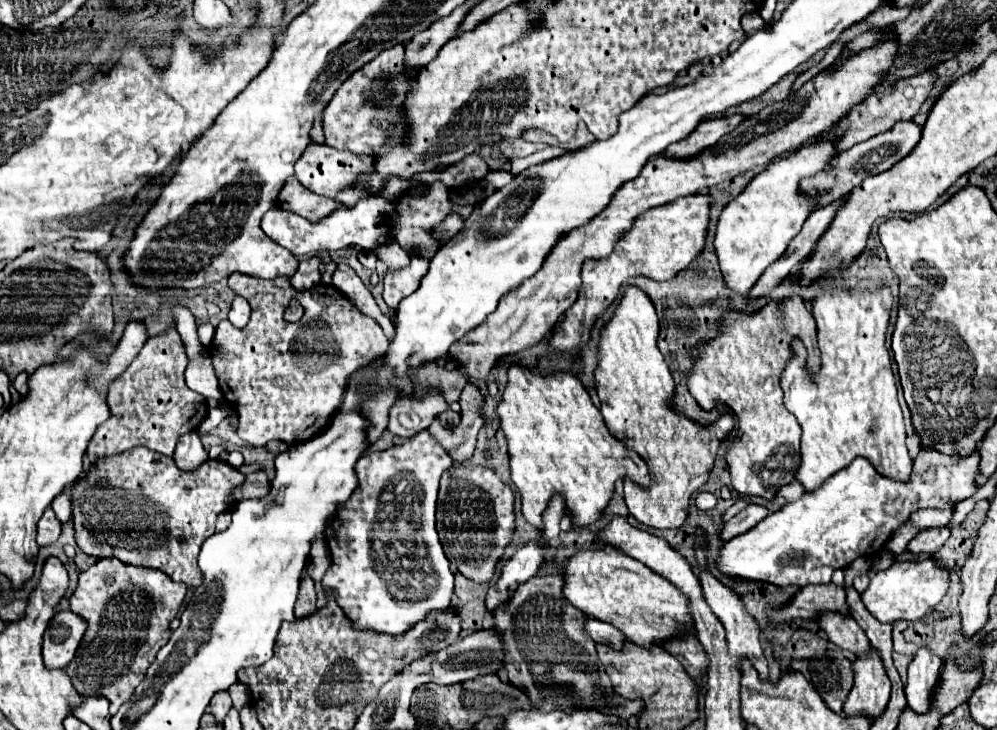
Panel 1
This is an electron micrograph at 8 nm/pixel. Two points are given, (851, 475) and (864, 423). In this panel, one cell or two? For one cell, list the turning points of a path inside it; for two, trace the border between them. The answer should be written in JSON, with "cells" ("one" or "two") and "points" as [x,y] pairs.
{"cells":"two","points":[[825,483],[830,476],[849,466],[857,457],[866,459],[867,463],[870,463],[871,467],[874,467],[875,471],[880,475]]}

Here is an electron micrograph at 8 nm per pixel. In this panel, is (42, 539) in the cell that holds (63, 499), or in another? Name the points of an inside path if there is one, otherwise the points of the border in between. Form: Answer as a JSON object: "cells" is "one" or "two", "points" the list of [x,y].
{"cells":"two","points":[[50,507],[53,509],[53,512],[55,512],[57,519],[59,520],[59,522],[61,522],[62,525]]}

